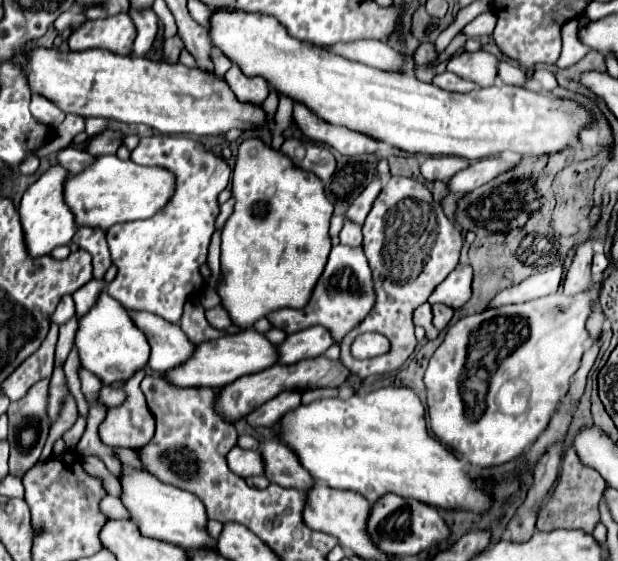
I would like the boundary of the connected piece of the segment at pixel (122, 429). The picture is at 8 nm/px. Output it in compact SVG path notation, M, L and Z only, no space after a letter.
M138 370L132 378L128 378L128 382L122 386L124 394L128 394L126 402L108 410L104 422L100 424L98 434L106 446L136 450L152 440L154 420L140 390L144 376L146 370Z

